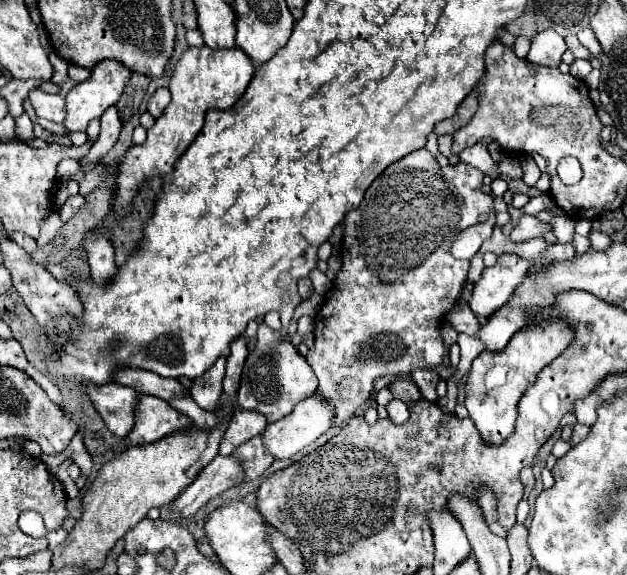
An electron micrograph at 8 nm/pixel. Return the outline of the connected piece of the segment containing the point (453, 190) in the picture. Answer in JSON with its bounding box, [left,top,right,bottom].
[306,149,494,433]

